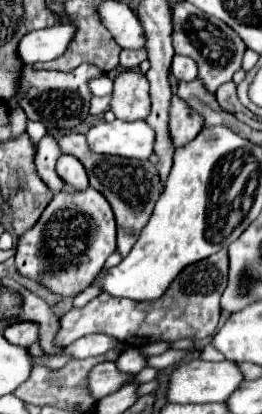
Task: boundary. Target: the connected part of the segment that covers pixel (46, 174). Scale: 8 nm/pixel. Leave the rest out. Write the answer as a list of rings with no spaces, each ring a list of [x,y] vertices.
[[[44,136],[40,140],[40,144],[38,144],[38,152],[36,152],[34,164],[36,164],[36,170],[38,170],[40,178],[48,184],[48,188],[52,192],[60,192],[64,188],[62,180],[58,178],[58,174],[54,170],[54,166],[56,166],[60,156],[62,156],[62,150],[60,150],[58,142],[54,138],[50,138],[50,136]]]

